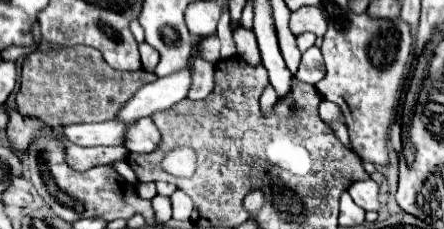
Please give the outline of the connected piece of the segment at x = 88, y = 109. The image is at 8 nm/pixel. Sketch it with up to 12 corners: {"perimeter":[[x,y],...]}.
{"perimeter":[[94,47],[34,51],[18,111],[52,127],[114,119],[156,75]]}

